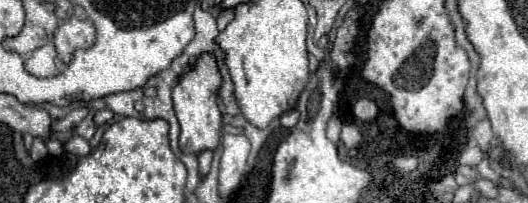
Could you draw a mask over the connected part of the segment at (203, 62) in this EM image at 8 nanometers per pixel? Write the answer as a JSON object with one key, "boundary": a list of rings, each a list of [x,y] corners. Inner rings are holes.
{"boundary":[[[202,54],[190,72],[186,72],[178,84],[174,86],[172,100],[174,100],[174,112],[180,124],[180,150],[184,154],[200,154],[204,150],[216,150],[220,146],[220,134],[222,134],[222,114],[216,104],[218,88],[222,84],[220,72],[216,68],[216,60],[212,54]]]}

